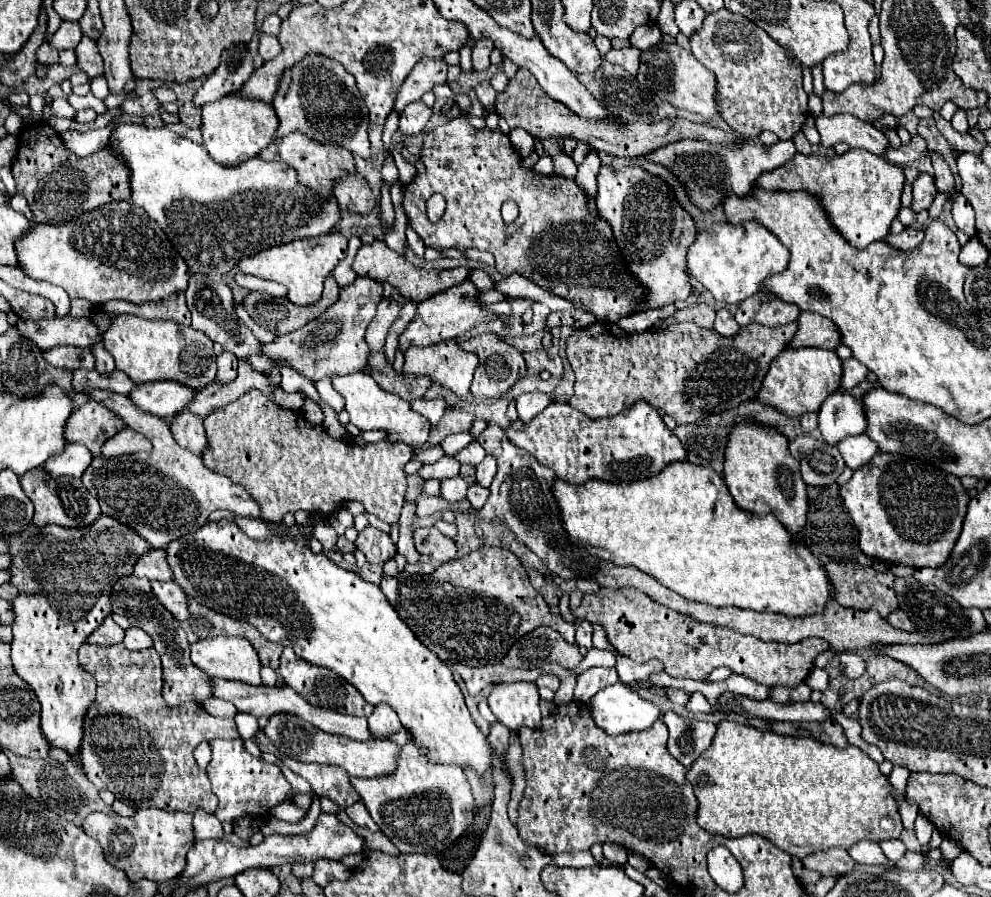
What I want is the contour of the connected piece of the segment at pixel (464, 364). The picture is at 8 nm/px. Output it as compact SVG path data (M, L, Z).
M446 340L428 348L416 348L410 346L404 354L404 376L426 376L430 378L434 384L440 384L448 390L452 390L458 398L464 398L470 392L470 384L472 384L472 374L478 366L478 356L476 354L468 354L462 348L456 346L454 340Z

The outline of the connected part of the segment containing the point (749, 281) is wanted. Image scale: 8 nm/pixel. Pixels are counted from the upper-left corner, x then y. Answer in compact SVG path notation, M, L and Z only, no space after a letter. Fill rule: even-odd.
M758 222L748 224L712 224L698 232L694 244L688 248L686 268L716 302L740 304L742 300L754 296L760 288L760 282L780 274L788 264L788 250L780 240Z

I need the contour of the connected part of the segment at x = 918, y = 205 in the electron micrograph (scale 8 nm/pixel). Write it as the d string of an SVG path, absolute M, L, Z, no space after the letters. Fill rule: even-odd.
M922 172L912 186L914 186L914 192L912 192L914 194L914 198L912 198L912 212L918 214L922 210L928 210L932 200L934 200L934 196L938 194L938 190L934 186L934 178L930 174Z

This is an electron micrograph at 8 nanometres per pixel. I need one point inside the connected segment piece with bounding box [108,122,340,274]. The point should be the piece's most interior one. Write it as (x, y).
(215, 215)

